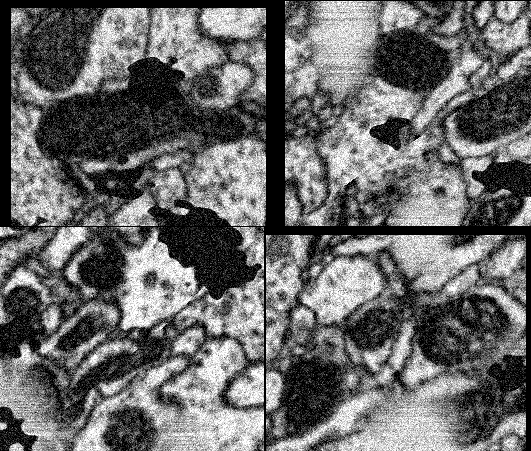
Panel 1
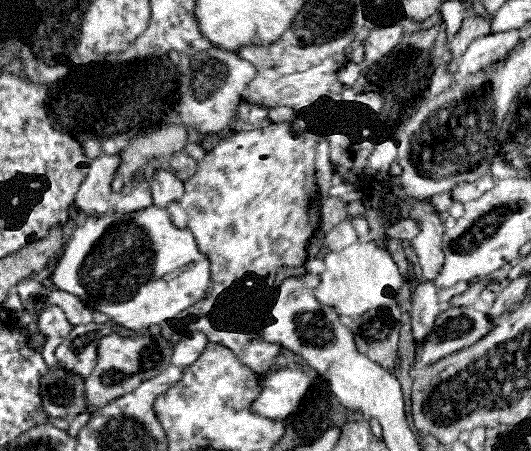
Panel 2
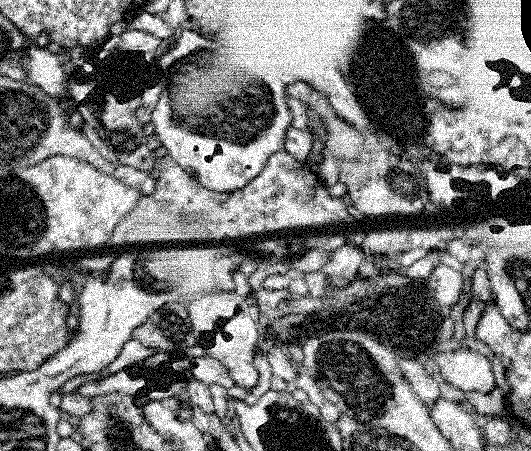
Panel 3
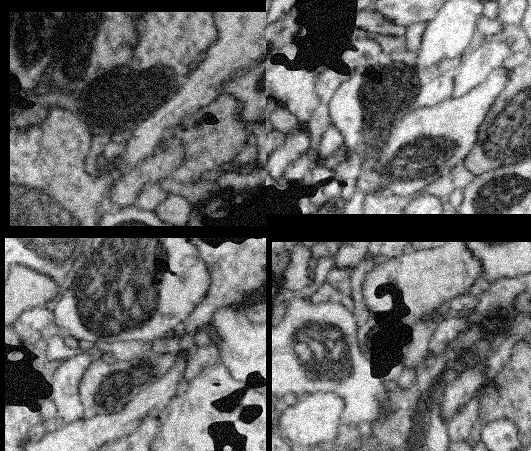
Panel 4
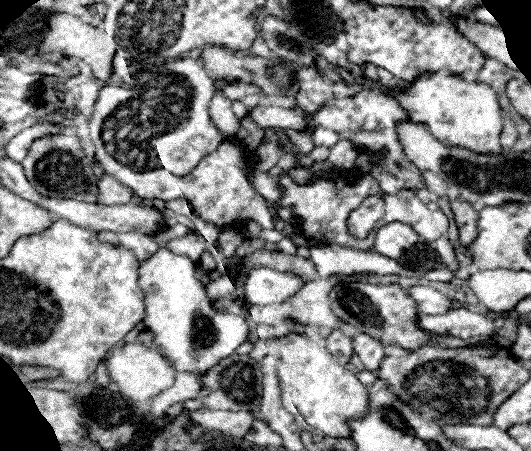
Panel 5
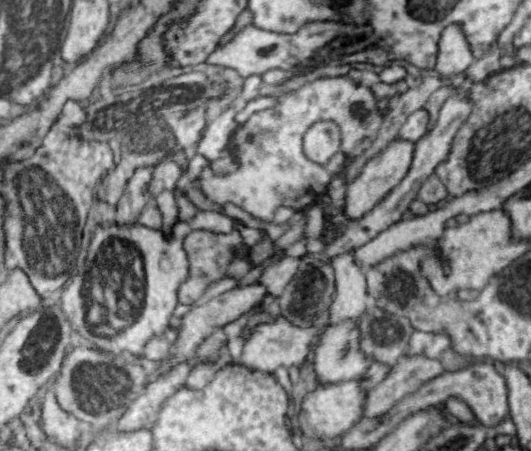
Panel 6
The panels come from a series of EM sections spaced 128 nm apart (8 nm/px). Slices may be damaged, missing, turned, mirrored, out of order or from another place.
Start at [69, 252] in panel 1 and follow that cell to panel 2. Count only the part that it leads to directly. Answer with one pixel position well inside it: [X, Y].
[94, 198]

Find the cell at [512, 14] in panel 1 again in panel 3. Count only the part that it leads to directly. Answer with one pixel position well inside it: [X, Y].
[497, 432]

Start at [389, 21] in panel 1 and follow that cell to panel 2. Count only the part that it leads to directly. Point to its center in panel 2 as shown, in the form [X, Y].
[380, 41]

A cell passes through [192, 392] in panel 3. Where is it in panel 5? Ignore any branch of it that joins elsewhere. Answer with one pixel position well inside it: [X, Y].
[260, 433]

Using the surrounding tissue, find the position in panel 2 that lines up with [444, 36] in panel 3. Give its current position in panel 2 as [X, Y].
[74, 22]

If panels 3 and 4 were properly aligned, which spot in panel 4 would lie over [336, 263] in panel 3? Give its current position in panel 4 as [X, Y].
[324, 145]

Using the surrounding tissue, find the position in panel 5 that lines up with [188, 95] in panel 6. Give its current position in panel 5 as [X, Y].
[334, 90]

